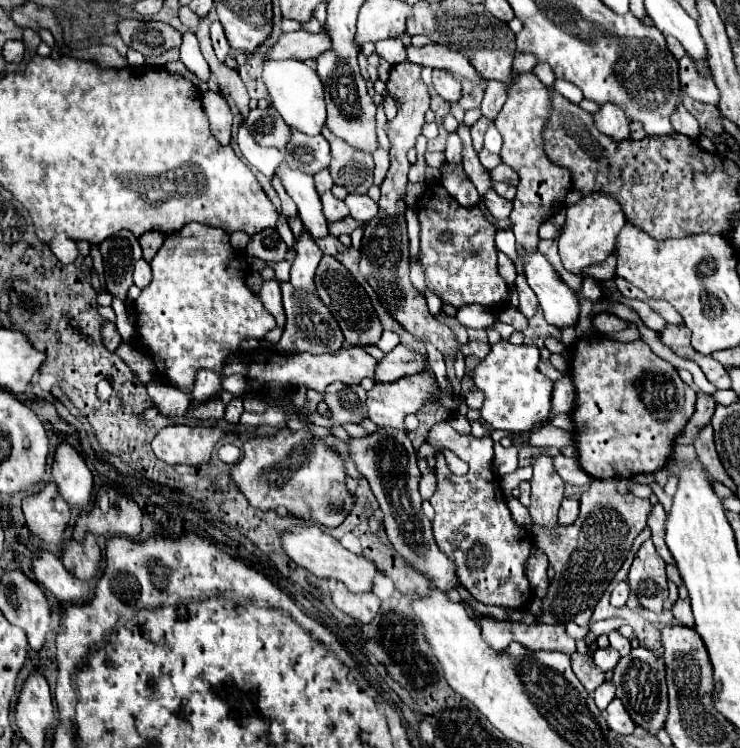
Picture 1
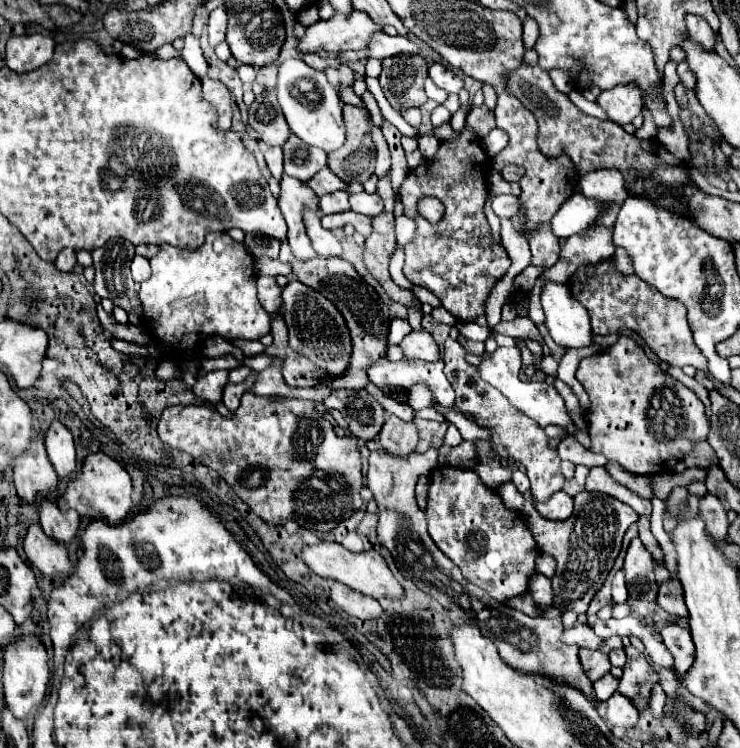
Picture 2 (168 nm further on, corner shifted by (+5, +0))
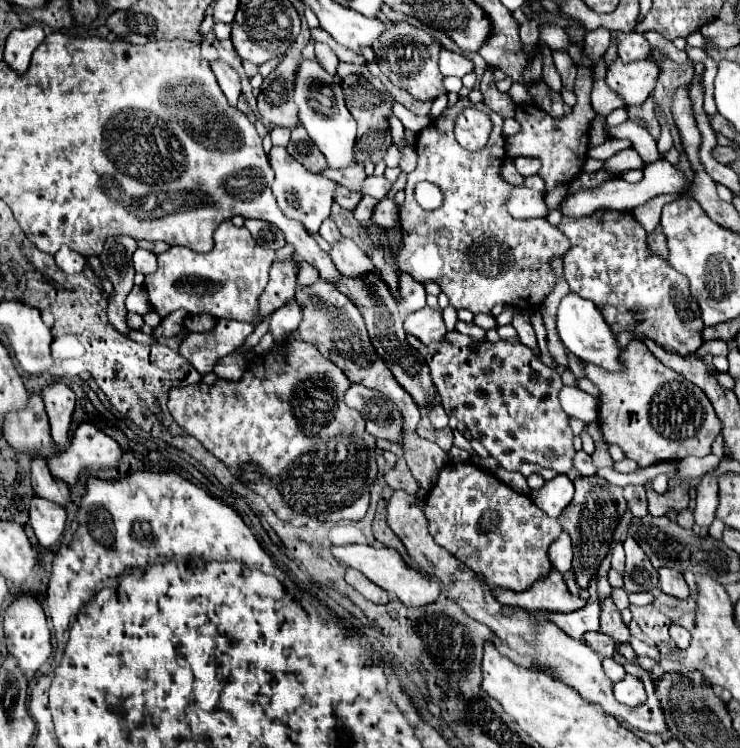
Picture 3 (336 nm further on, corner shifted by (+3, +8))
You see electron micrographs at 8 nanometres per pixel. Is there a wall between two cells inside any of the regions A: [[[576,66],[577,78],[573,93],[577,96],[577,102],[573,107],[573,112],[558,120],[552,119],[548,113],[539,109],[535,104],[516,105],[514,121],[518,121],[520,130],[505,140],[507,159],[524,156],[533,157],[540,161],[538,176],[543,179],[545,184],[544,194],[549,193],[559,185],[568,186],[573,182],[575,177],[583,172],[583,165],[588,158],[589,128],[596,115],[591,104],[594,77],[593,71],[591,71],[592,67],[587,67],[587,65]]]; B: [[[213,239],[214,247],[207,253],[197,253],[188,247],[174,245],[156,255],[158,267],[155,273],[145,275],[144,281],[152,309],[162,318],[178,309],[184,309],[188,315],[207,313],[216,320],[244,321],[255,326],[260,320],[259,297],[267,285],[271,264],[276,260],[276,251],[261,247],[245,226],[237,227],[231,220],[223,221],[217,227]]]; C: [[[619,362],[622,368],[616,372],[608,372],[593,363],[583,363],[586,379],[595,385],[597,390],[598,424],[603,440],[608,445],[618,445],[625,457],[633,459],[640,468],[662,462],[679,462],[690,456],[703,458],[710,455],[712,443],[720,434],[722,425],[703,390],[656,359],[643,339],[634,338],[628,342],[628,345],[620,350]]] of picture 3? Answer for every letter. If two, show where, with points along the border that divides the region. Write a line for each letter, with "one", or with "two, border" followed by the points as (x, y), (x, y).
A: one
B: one
C: one

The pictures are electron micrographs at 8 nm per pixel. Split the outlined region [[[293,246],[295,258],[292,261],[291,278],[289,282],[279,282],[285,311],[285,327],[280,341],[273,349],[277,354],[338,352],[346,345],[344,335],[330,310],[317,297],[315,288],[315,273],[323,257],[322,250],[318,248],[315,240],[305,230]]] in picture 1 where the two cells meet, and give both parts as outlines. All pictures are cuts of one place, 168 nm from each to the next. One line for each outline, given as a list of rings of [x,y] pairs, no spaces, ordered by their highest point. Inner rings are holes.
[[[305,230],[293,246],[295,258],[292,261],[289,283],[305,293],[317,294],[315,273],[323,257],[322,250]]]
[[[279,282],[279,287],[285,311],[285,327],[280,341],[273,347],[277,354],[335,353],[346,345],[338,322],[330,310],[322,304],[317,294],[305,293],[293,287],[289,282]]]

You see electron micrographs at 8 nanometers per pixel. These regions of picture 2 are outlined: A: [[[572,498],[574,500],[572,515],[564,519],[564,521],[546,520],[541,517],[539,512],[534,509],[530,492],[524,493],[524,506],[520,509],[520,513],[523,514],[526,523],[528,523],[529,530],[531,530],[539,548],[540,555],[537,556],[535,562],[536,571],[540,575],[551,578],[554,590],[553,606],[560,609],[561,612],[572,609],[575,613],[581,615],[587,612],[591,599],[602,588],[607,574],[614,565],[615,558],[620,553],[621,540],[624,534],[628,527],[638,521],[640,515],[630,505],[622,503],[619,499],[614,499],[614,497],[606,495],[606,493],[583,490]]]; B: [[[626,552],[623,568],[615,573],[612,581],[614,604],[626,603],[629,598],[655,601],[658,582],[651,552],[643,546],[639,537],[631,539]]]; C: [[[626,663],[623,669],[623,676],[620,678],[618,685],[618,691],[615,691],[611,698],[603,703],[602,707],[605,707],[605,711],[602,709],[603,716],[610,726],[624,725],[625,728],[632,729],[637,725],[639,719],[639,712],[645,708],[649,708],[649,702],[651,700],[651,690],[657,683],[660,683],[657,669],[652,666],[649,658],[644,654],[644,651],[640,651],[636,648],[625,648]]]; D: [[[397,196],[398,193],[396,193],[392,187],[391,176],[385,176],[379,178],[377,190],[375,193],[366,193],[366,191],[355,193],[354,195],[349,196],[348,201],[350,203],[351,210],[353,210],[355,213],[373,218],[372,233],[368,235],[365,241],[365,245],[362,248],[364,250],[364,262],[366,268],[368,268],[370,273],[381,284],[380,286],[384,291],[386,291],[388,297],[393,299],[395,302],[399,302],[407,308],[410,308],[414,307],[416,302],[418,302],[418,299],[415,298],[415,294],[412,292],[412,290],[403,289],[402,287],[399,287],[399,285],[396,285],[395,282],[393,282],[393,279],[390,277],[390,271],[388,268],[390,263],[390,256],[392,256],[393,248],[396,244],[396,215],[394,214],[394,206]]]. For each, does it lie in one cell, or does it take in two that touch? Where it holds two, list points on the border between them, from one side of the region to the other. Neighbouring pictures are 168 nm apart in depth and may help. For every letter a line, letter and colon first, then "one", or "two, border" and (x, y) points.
A: two, border (540, 552), (549, 554), (556, 563), (552, 578)
B: two, border (623, 569), (625, 587), (629, 597)
C: two, border (617, 691), (625, 695), (638, 712)
D: two, border (376, 192), (380, 197), (383, 208), (373, 218)

